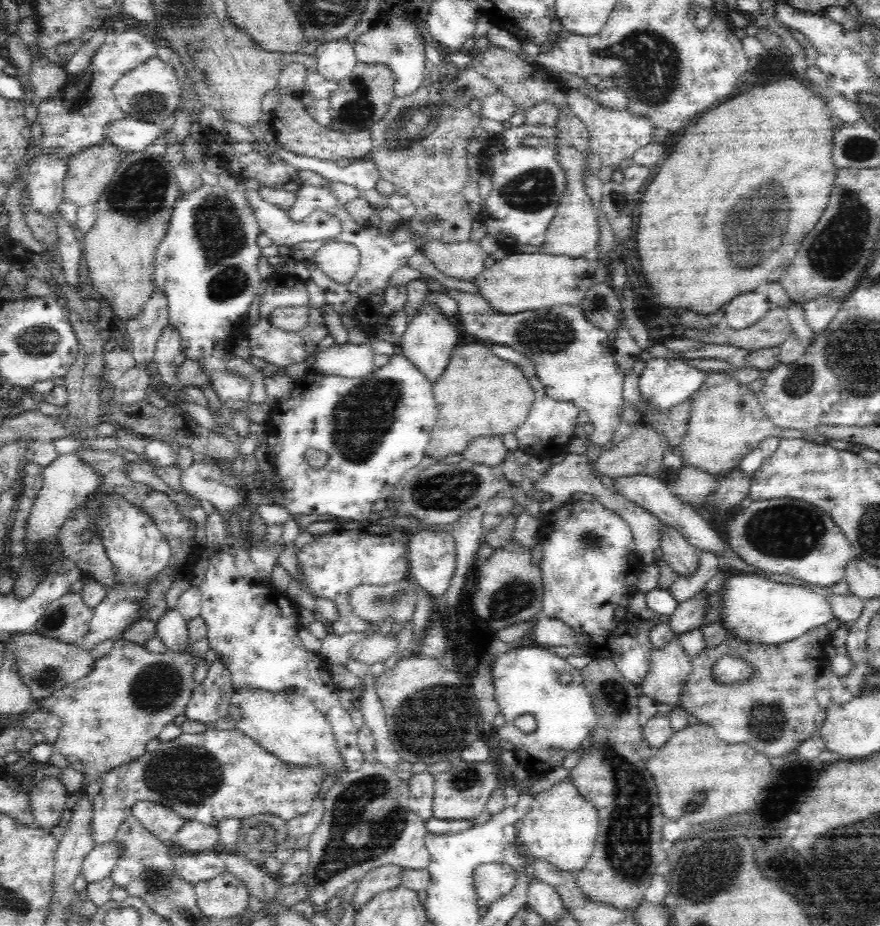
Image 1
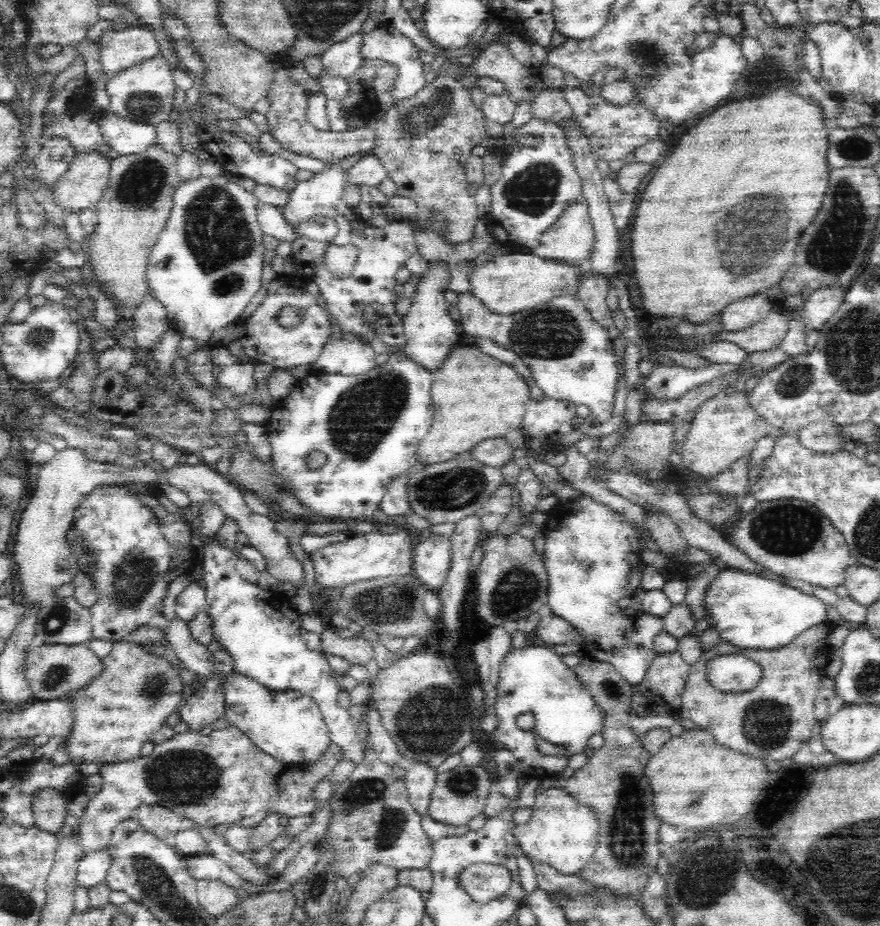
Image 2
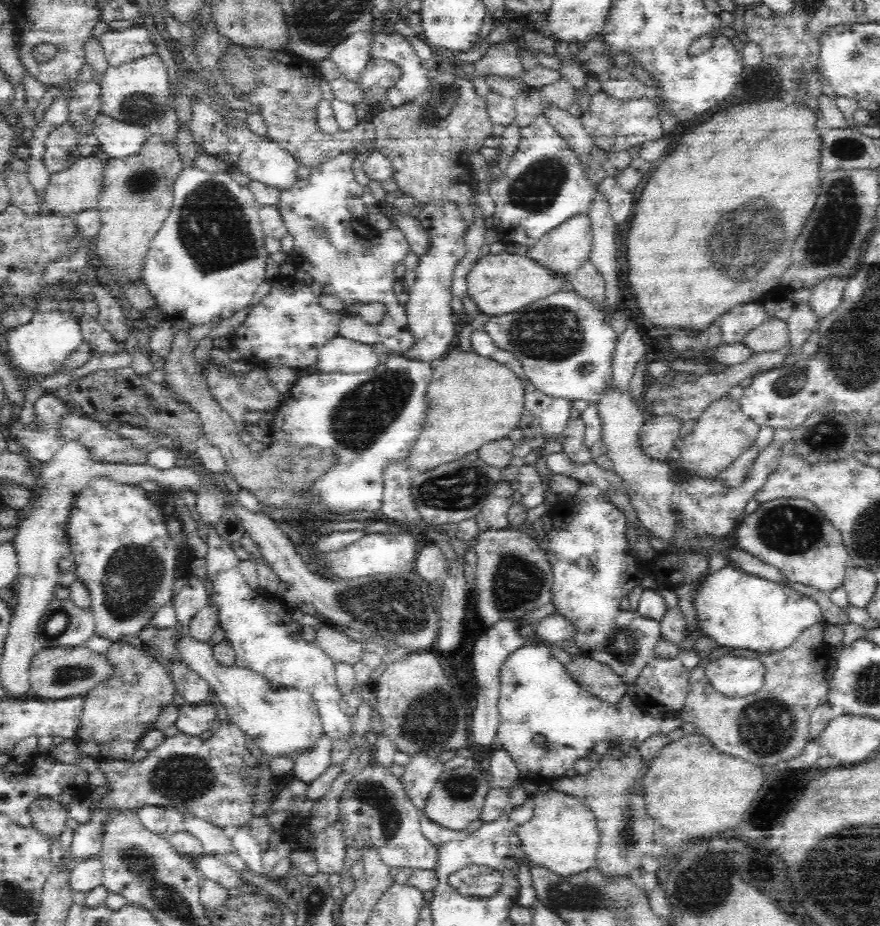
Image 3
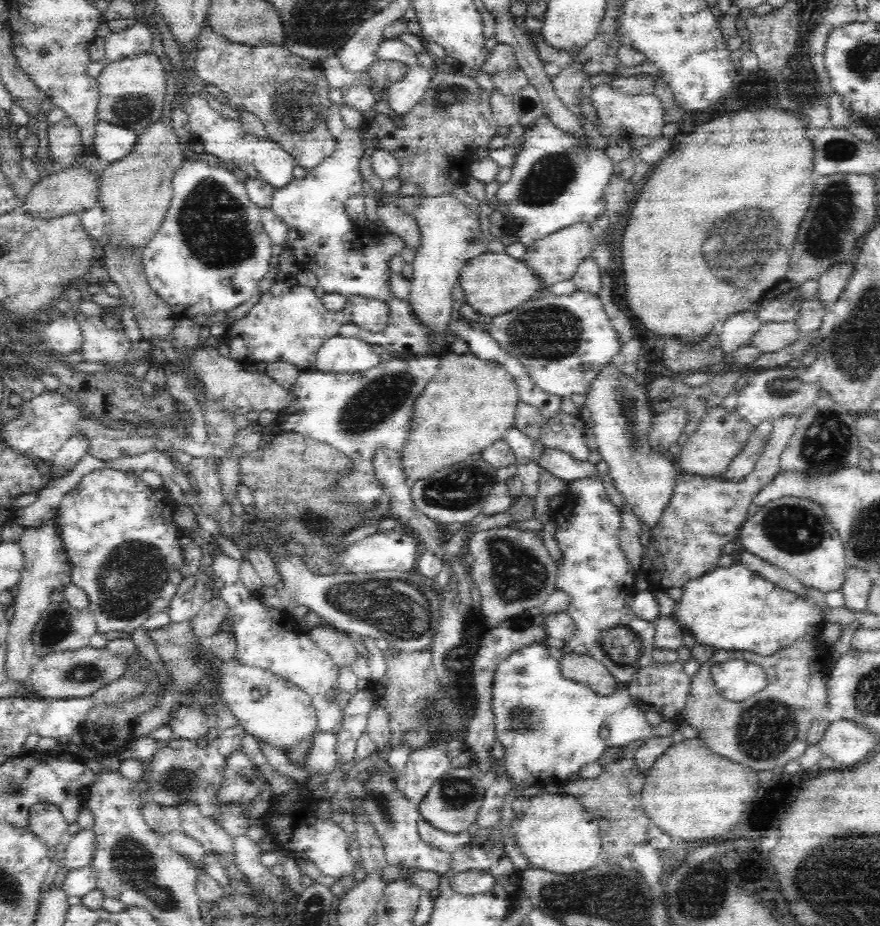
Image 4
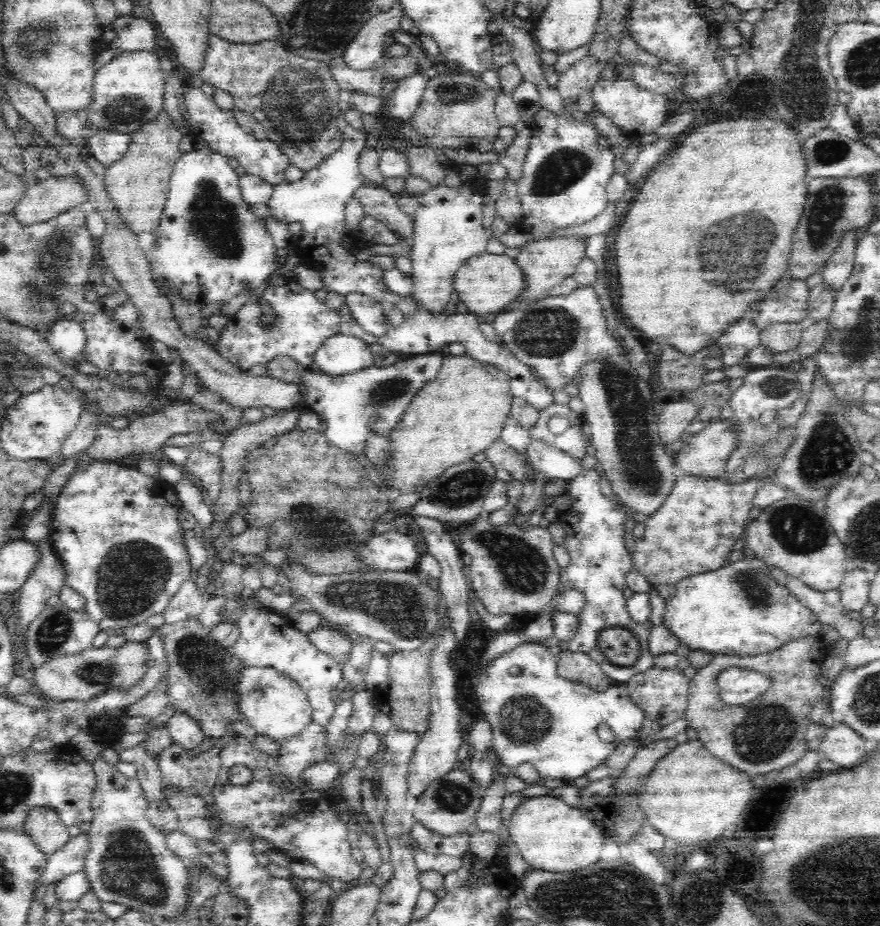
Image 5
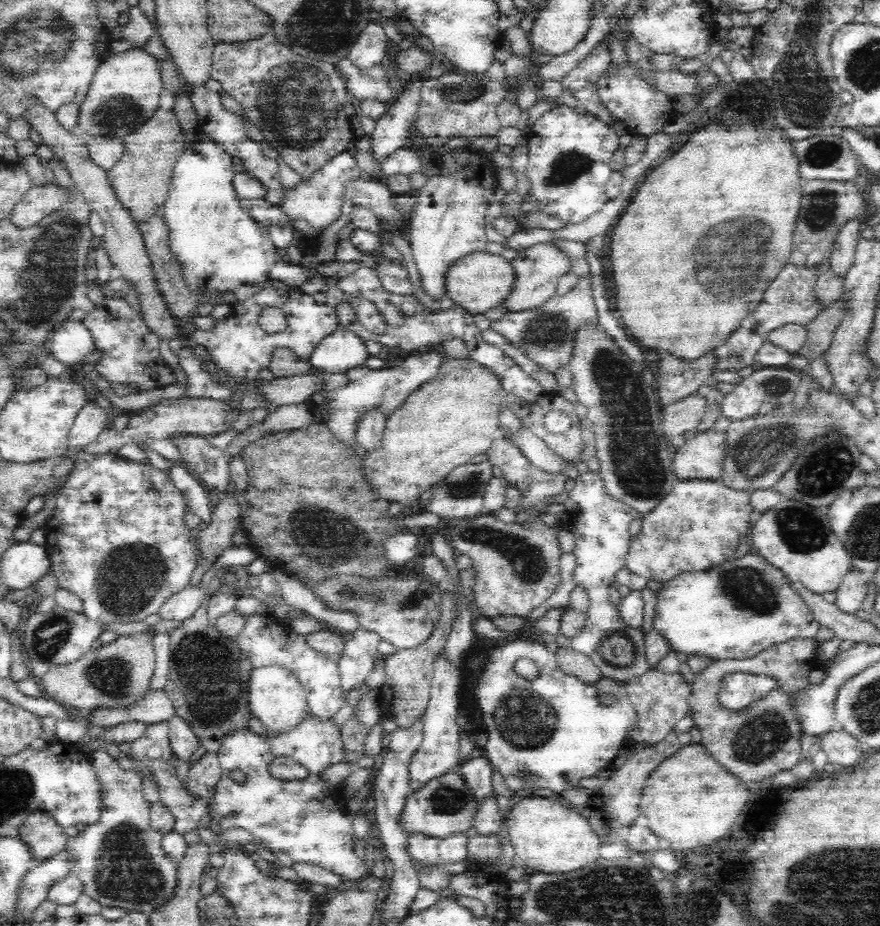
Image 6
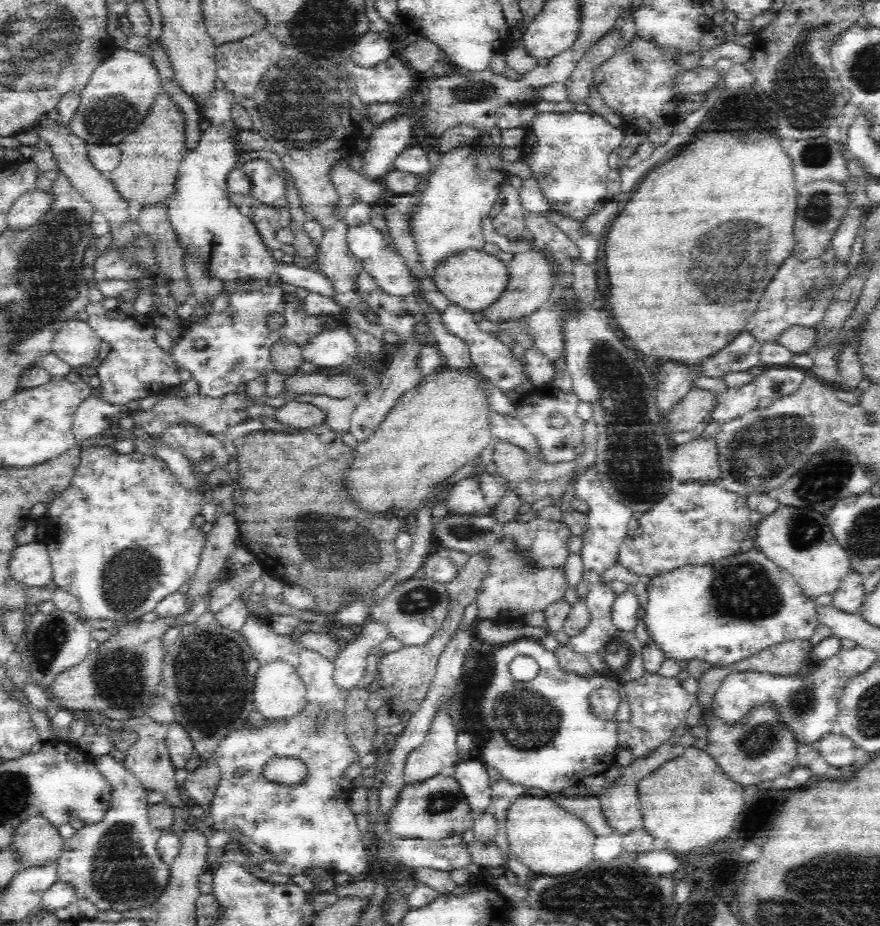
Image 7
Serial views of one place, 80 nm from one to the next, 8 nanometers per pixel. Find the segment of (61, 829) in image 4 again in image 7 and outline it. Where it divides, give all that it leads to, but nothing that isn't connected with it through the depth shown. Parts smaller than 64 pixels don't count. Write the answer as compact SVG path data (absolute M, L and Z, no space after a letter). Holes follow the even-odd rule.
M34 815L23 820L15 830L13 847L24 866L44 866L57 860L63 851L64 841L58 828L43 816Z

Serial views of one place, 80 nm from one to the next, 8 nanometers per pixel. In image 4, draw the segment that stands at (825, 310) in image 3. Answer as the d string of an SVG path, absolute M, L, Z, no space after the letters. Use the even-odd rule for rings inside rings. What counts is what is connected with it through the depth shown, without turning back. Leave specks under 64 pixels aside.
M842 263L830 267L818 281L816 297L822 303L824 310L828 310L838 302L840 293L844 290L850 276L852 276L855 265Z

